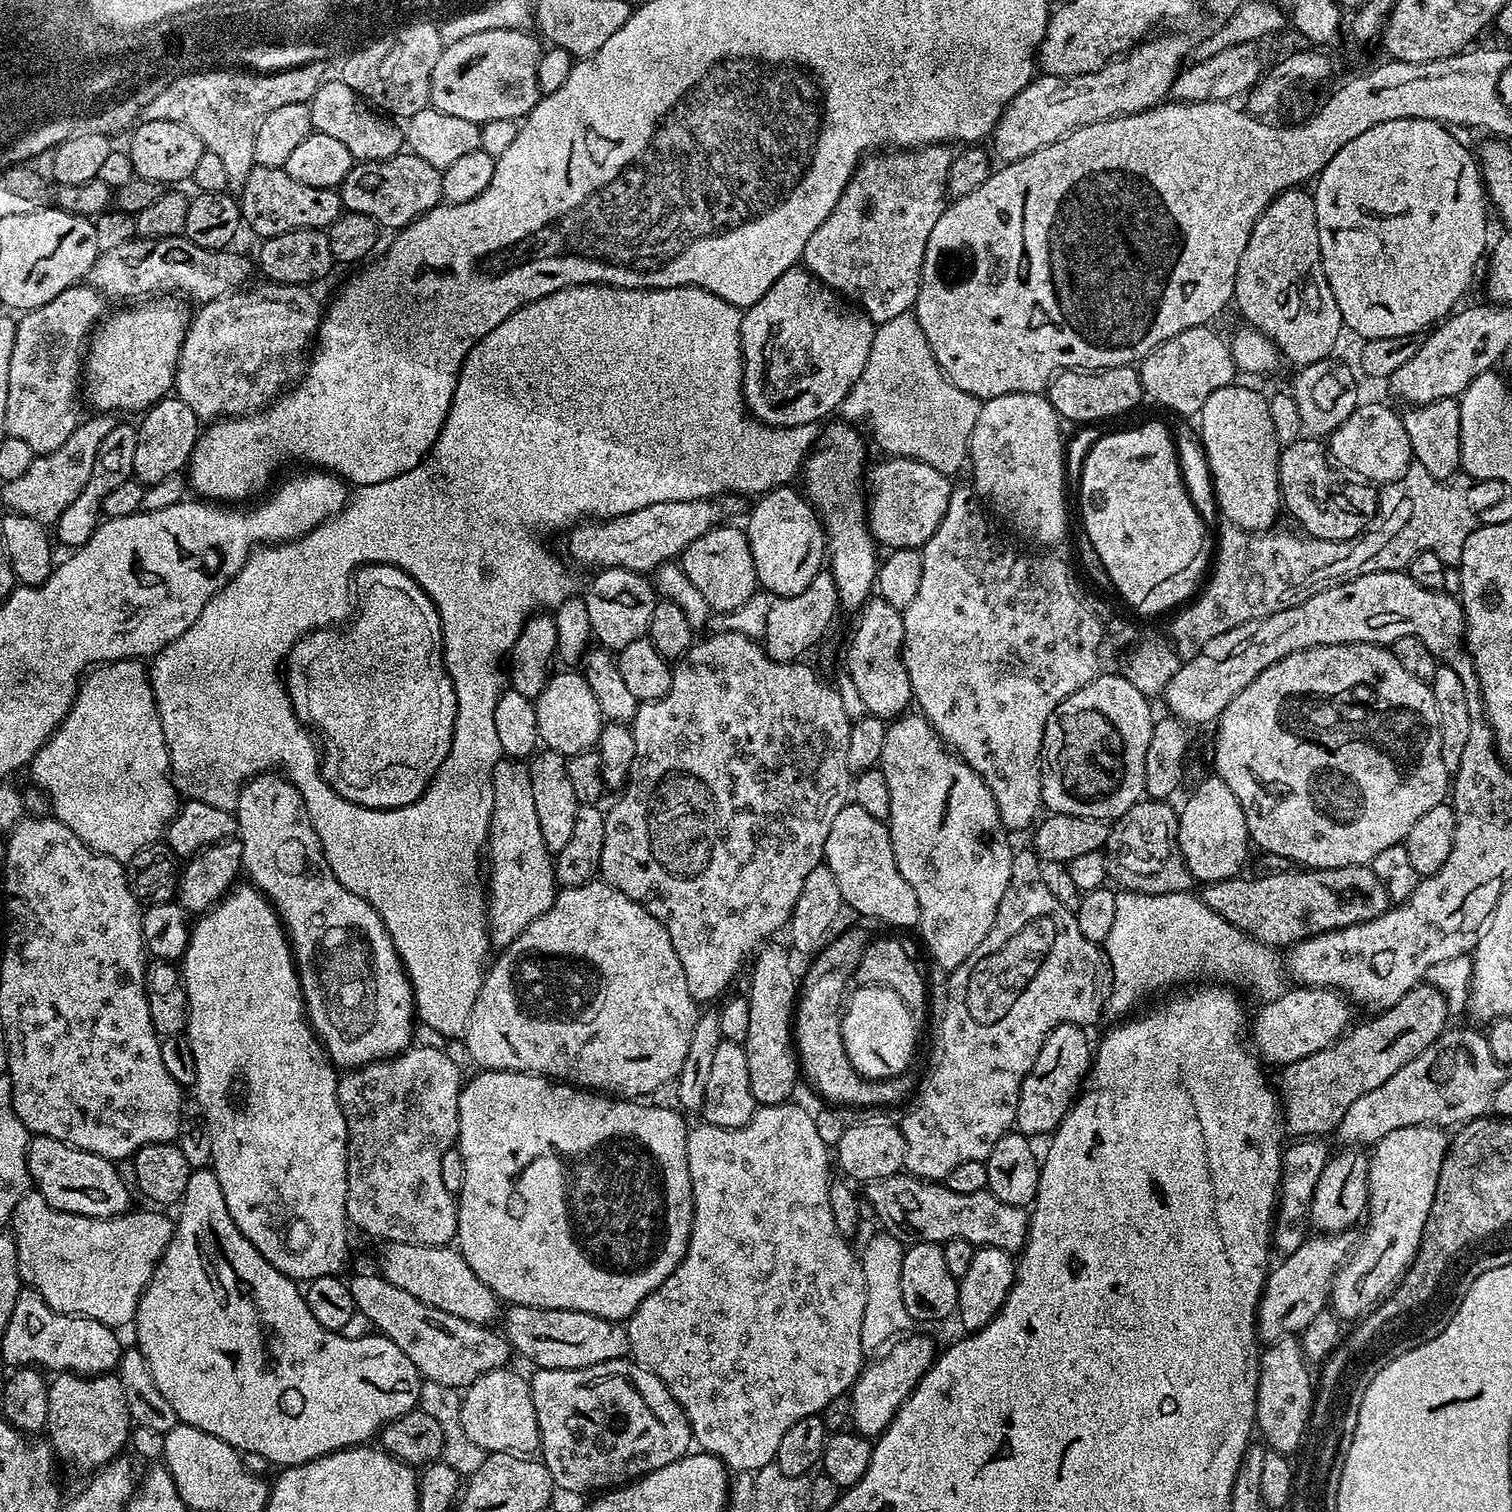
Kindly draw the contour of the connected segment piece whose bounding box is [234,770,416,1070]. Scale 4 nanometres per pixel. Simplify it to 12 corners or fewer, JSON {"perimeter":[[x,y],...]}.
{"perimeter":[[279,771],[241,788],[243,871],[280,916],[308,1023],[351,1070],[413,1043],[378,910],[334,878]]}

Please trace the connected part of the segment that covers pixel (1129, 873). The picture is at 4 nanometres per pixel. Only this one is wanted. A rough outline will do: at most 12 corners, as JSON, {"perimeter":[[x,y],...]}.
{"perimeter":[[1141,799],[1111,825],[1108,877],[1125,891],[1193,887],[1167,801]]}

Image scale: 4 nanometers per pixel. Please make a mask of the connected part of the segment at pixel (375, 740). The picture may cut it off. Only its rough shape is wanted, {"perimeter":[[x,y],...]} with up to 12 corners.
{"perimeter":[[392,564],[286,657],[324,780],[405,808],[452,749],[434,602]]}

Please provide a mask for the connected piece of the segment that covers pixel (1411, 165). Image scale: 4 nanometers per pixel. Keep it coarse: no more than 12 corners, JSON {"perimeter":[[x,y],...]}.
{"perimeter":[[1382,122],[1314,187],[1324,277],[1361,341],[1461,303],[1481,167]]}

